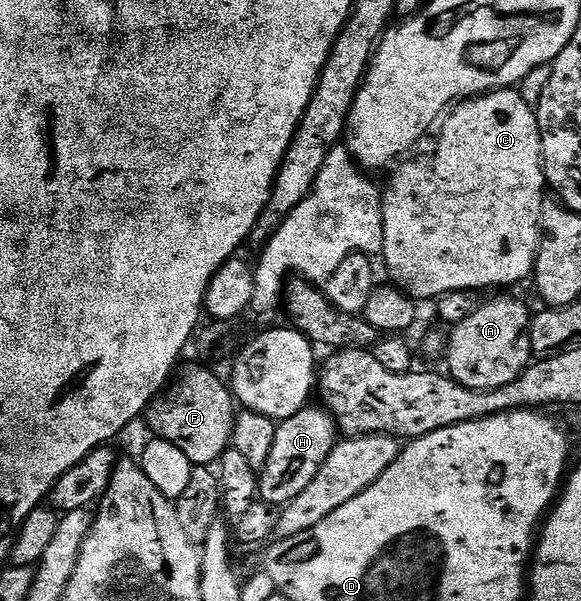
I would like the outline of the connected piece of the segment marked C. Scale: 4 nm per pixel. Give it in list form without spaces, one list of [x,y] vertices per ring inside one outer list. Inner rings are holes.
[[[507,88],[504,90],[492,90],[488,94],[480,94],[477,98],[471,98],[469,100],[463,101],[461,104],[455,105],[453,107],[452,113],[449,115],[450,123],[442,130],[442,135],[438,138],[438,147],[434,150],[434,159],[431,160],[427,166],[421,166],[418,162],[410,162],[411,160],[406,160],[401,163],[393,171],[394,175],[390,178],[390,187],[384,190],[384,201],[382,204],[382,219],[384,220],[384,244],[380,251],[381,257],[386,257],[386,266],[390,269],[390,274],[395,283],[405,293],[409,294],[411,298],[415,300],[423,300],[422,298],[431,298],[431,300],[437,300],[445,294],[450,294],[452,292],[460,292],[461,289],[476,289],[483,292],[489,291],[489,286],[510,286],[513,282],[522,282],[531,277],[534,273],[534,262],[538,258],[538,248],[540,245],[540,235],[542,233],[542,204],[547,201],[548,198],[548,183],[546,180],[546,167],[542,165],[542,133],[538,127],[538,116],[535,107],[529,106],[524,100],[524,96],[514,88]]]

